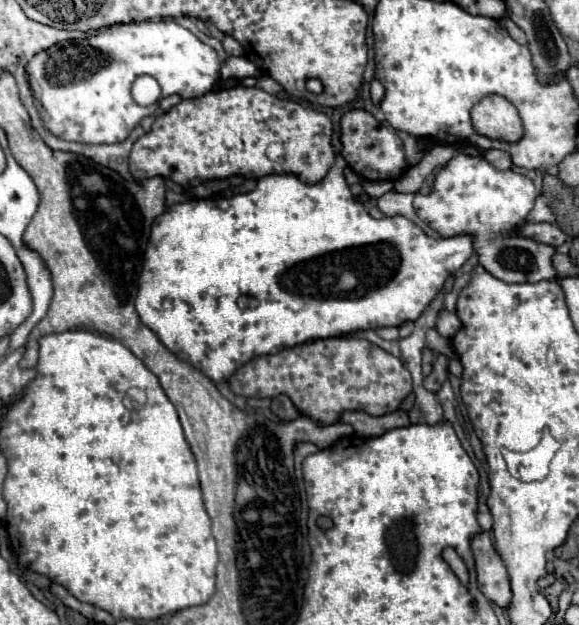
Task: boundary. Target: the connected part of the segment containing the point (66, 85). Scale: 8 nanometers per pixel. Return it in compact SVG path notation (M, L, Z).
M173 19L159 21L141 21L141 23L125 23L111 25L105 31L89 35L85 39L73 39L65 43L57 43L47 51L37 53L33 61L27 65L27 79L35 97L37 111L41 115L43 125L57 137L75 143L121 143L129 137L129 133L139 125L143 117L155 115L157 105L141 107L131 97L131 85L141 75L151 75L161 85L163 95L181 95L183 99L195 99L213 89L219 81L221 63L213 47L199 41L189 29L181 27Z

